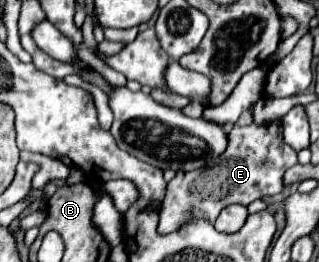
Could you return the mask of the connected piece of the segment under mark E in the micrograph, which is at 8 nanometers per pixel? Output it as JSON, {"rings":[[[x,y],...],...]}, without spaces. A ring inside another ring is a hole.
{"rings":[[[280,121],[270,123],[250,123],[246,127],[234,125],[228,135],[228,149],[214,165],[196,171],[178,171],[178,175],[168,183],[168,193],[162,203],[158,233],[168,235],[186,223],[190,217],[202,217],[214,221],[218,213],[232,203],[250,205],[256,199],[278,195],[284,189],[284,173],[298,163],[296,151],[286,145],[282,137]]]}

